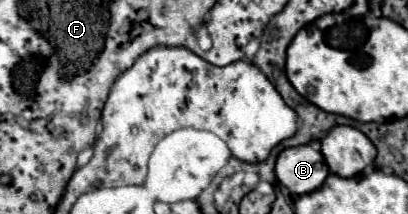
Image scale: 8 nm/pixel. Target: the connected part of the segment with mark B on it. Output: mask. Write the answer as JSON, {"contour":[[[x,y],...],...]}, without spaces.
{"contour":[[[299,145],[287,147],[279,153],[275,175],[293,195],[303,195],[321,187],[329,175],[329,167],[319,151],[309,145]]]}

